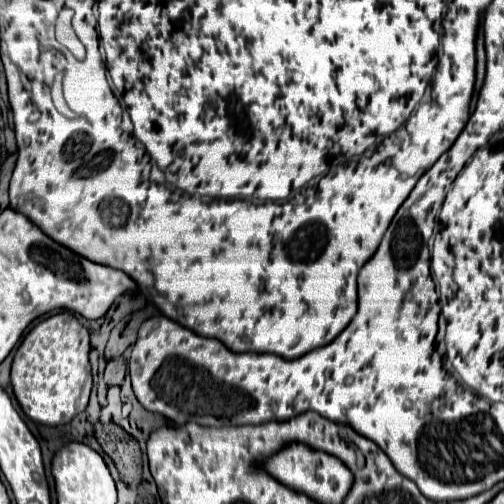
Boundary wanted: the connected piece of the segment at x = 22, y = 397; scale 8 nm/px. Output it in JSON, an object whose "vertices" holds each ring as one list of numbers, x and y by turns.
{"vertices":[[60,312,38,322,22,340,12,364,14,396,28,418,40,424,68,424,90,398,90,338,72,312]]}

